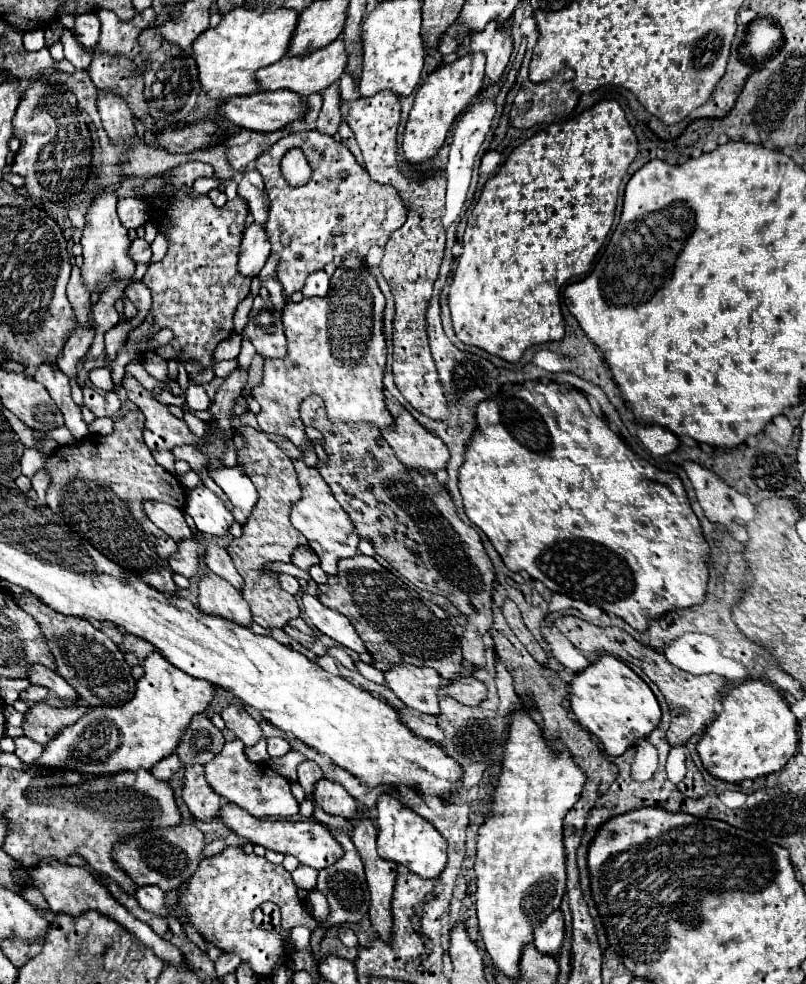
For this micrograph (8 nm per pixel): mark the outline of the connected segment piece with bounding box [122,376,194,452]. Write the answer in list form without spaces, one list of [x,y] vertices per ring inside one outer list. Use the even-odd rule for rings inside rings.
[[[126,376],[122,382],[124,390],[128,392],[128,398],[140,408],[140,412],[146,416],[146,428],[144,428],[144,442],[152,452],[160,450],[174,450],[176,446],[184,446],[188,442],[194,442],[194,436],[190,434],[184,420],[178,420],[168,412],[164,404],[160,404],[152,392],[142,388],[134,378]]]

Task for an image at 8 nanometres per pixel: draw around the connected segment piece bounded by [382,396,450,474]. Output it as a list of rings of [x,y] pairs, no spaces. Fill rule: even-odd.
[[[392,396],[386,398],[386,404],[388,404],[390,414],[392,414],[394,420],[396,420],[396,424],[394,424],[392,430],[382,430],[382,436],[384,436],[384,438],[388,440],[388,444],[392,446],[396,458],[398,458],[404,466],[408,466],[410,470],[420,470],[420,468],[422,468],[422,470],[428,470],[428,472],[436,474],[438,470],[446,468],[446,462],[448,462],[448,458],[450,458],[450,452],[448,452],[446,444],[444,444],[438,436],[434,436],[432,432],[428,432],[424,426],[420,426],[420,424],[412,418],[412,414],[406,412]]]

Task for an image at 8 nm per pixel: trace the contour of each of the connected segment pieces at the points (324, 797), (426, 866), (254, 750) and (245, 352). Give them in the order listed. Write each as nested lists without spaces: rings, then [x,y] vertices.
[[[322,778],[314,786],[314,800],[326,814],[344,816],[350,820],[356,818],[356,800],[336,782]]]
[[[388,794],[378,796],[376,808],[378,808],[378,826],[380,826],[378,854],[396,864],[404,864],[410,872],[418,874],[420,878],[426,880],[438,878],[446,868],[446,840],[442,838],[442,834],[422,816],[404,808],[396,798]]]
[[[264,738],[258,742],[258,746],[246,748],[244,754],[246,754],[246,758],[250,758],[250,762],[254,762],[254,764],[268,764],[268,760],[270,760],[270,756],[268,756],[268,752],[266,752],[266,740],[264,740]]]
[[[242,338],[241,351],[237,357],[239,366],[248,370],[255,354],[256,350],[253,344],[247,338]]]

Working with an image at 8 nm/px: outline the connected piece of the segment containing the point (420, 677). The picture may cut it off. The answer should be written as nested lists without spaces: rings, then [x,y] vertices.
[[[400,664],[386,672],[386,686],[408,706],[422,714],[440,714],[438,696],[442,676],[432,668]]]

